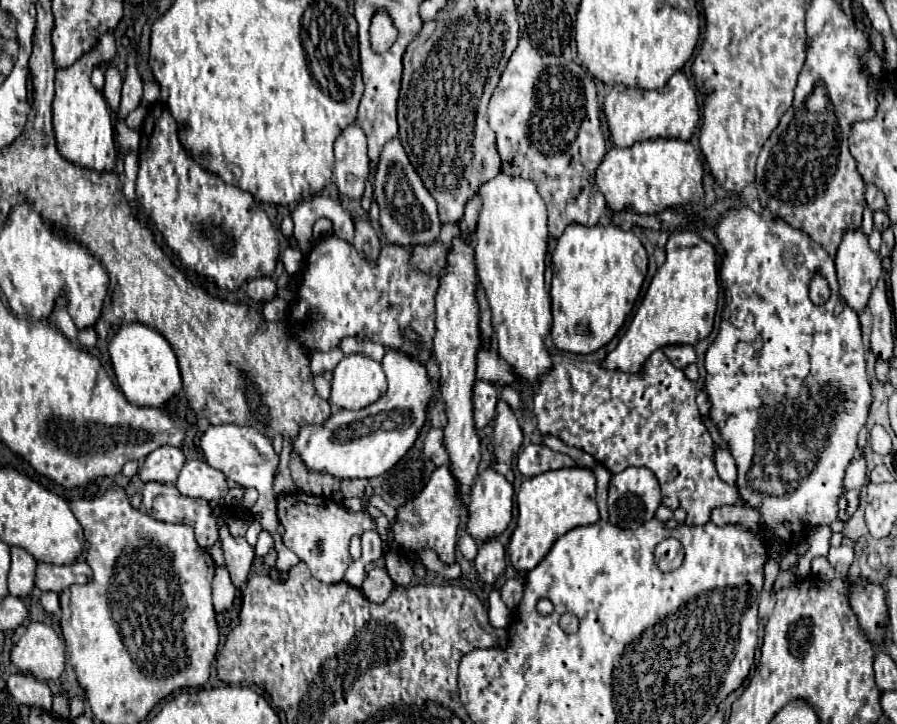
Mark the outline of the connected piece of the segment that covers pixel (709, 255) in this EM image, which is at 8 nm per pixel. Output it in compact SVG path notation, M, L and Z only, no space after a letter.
M683 229L683 231L675 231L667 239L665 253L667 253L665 263L657 269L655 277L651 279L651 285L641 301L641 307L637 309L637 313L635 313L629 329L621 337L619 345L601 363L603 367L615 367L619 371L635 373L635 371L639 371L639 367L643 367L643 359L647 359L647 355L651 355L651 351L665 347L665 345L695 345L699 339L705 339L711 333L713 317L715 317L715 309L717 309L717 295L719 295L719 285L717 285L719 255L717 255L715 247L709 241L705 241L701 235Z

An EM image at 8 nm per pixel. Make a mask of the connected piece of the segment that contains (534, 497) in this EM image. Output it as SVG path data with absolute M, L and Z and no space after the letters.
M571 467L529 477L521 483L521 489L517 493L517 509L519 517L509 543L509 561L517 571L527 573L537 567L537 563L549 553L561 535L575 527L599 521L595 503L595 475L591 469Z

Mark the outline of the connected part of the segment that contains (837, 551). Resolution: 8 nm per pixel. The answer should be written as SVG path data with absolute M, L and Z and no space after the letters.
M839 545L839 547L831 547L827 553L829 563L833 565L835 571L839 571L841 575L847 575L851 563L853 563L853 547L849 545Z

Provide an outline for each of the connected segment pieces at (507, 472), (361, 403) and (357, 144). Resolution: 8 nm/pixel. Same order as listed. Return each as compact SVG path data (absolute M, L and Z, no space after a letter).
M499 399L495 429L493 429L493 445L495 445L493 469L497 473L505 475L509 483L515 481L515 473L513 473L511 461L517 455L521 443L523 443L521 427L519 427L519 423L517 423L511 407L503 399Z
M347 355L333 371L331 403L339 409L359 411L375 403L387 391L387 379L379 361L367 355Z
M347 127L335 141L335 169L333 177L341 195L361 199L365 181L369 177L367 139L361 127Z

